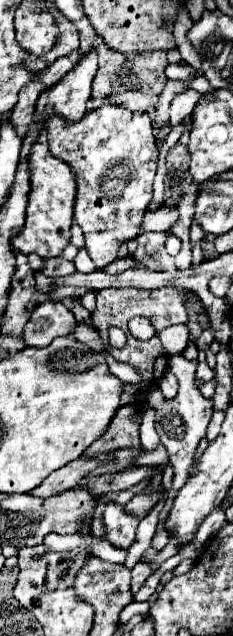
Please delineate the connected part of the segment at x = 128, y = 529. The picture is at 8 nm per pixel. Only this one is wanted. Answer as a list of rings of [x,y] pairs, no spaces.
[[[107,503],[103,521],[107,527],[107,541],[119,549],[129,549],[135,541],[135,529],[139,525],[139,519],[127,515],[121,505]]]

